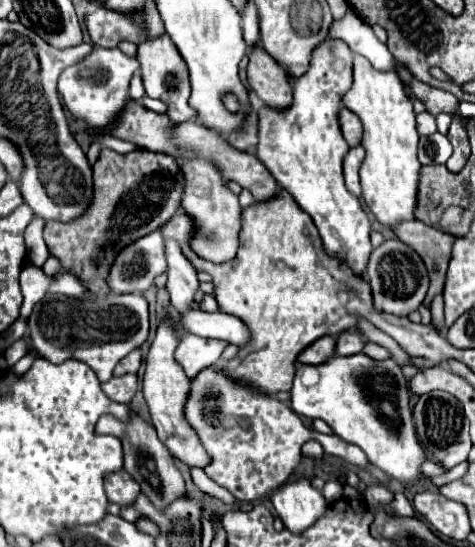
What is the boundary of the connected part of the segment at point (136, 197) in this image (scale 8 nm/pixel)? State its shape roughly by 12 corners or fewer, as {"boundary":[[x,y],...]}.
{"boundary":[[103,148],[93,208],[43,236],[105,296],[117,248],[181,212],[173,156]]}

